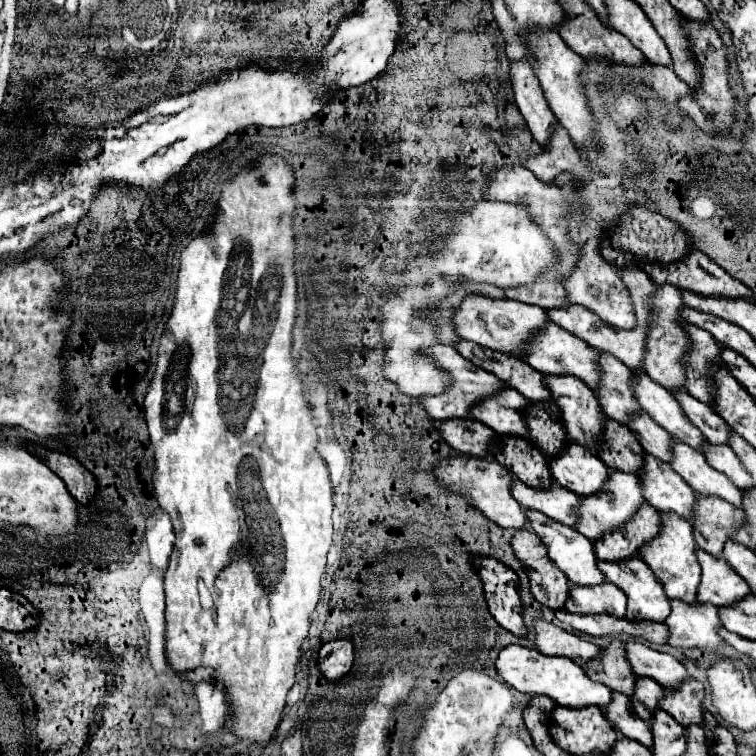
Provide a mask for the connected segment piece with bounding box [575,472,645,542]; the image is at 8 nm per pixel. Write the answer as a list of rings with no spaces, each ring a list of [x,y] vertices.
[[[611,472],[611,484],[607,484],[607,492],[603,496],[583,496],[583,524],[577,524],[575,528],[587,536],[591,542],[597,542],[605,538],[607,534],[613,534],[621,530],[645,504],[643,496],[643,484],[637,476],[625,474],[625,472]]]

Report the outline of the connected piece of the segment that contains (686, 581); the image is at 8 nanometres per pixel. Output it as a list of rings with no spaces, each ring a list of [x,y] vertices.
[[[663,516],[667,520],[667,532],[643,552],[643,560],[649,564],[649,568],[659,576],[659,580],[665,586],[665,592],[671,600],[681,600],[685,604],[697,602],[697,590],[701,580],[701,566],[697,560],[697,542],[693,538],[693,524],[689,520],[675,520],[675,516]]]

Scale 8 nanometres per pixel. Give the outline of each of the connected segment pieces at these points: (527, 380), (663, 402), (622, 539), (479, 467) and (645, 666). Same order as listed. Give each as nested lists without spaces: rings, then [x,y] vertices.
[[[461,340],[455,344],[467,360],[473,364],[479,364],[479,368],[487,368],[487,372],[499,376],[501,380],[507,380],[511,388],[527,396],[531,402],[551,402],[553,396],[549,388],[545,386],[545,374],[533,370],[525,360],[517,356],[503,356],[501,352],[491,352],[489,348],[479,348],[479,344],[471,344],[467,340]]]
[[[639,372],[639,402],[643,404],[643,410],[673,438],[685,442],[697,452],[703,452],[707,438],[691,424],[675,396],[665,388],[659,388],[659,384],[645,376],[645,372]]]
[[[647,504],[647,508],[643,508],[643,512],[639,512],[639,516],[635,516],[627,528],[623,528],[623,532],[609,536],[603,540],[603,544],[595,544],[595,552],[599,552],[599,560],[605,562],[633,558],[641,546],[649,544],[661,532],[661,528],[661,514]]]
[[[449,458],[449,460],[441,460],[437,464],[435,476],[443,486],[467,496],[473,506],[477,506],[495,524],[501,524],[501,528],[523,530],[527,526],[529,520],[527,520],[523,508],[511,496],[511,484],[513,484],[511,472],[505,466],[501,466],[499,462],[487,462],[487,460],[475,460],[475,458],[469,458],[469,460],[467,458]]]
[[[629,642],[625,644],[625,648],[627,660],[631,660],[631,668],[635,668],[635,674],[653,678],[663,688],[679,690],[681,684],[685,684],[691,678],[687,674],[687,668],[669,654],[651,650],[639,642]]]

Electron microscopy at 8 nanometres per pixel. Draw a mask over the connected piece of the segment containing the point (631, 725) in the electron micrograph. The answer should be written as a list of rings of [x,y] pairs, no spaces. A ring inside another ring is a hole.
[[[613,694],[613,704],[607,708],[607,718],[611,724],[615,724],[615,730],[619,730],[623,736],[637,740],[639,744],[651,748],[653,746],[653,734],[647,722],[643,722],[631,708],[629,698],[623,694]]]

